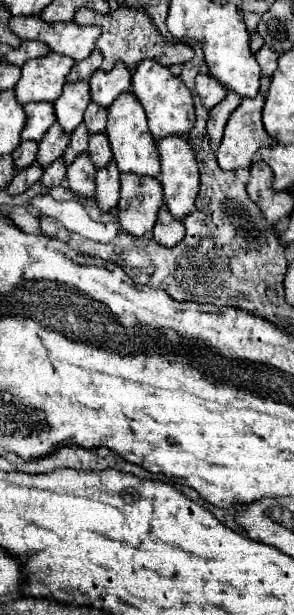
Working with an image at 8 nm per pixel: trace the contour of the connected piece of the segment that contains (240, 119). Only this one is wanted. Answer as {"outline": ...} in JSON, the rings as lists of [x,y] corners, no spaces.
{"outline":[[[258,94],[256,98],[244,98],[228,118],[222,144],[216,150],[222,170],[248,168],[258,148],[276,144],[276,140],[270,138],[262,126],[262,108],[262,94]]]}

